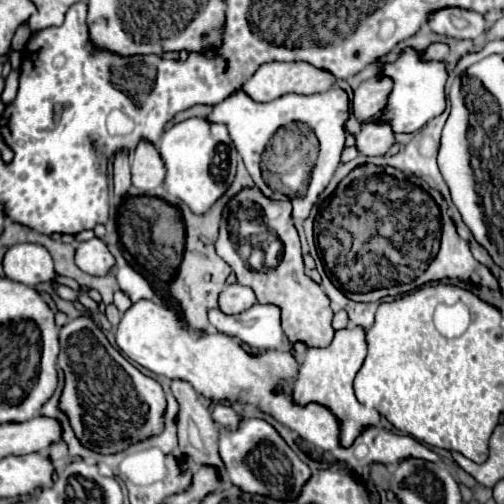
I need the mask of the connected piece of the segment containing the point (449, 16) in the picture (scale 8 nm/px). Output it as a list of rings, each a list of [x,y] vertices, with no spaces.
[[[443,7],[429,15],[427,25],[441,35],[457,39],[475,39],[485,33],[485,19],[475,11],[465,11],[461,7]]]

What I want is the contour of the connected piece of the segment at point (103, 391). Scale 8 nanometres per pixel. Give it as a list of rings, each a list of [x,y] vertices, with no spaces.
[[[83,315],[79,319],[69,321],[61,329],[59,341],[61,341],[61,353],[59,353],[57,365],[65,373],[65,387],[59,399],[59,409],[69,417],[69,423],[83,447],[97,453],[121,453],[127,447],[161,433],[161,427],[165,427],[163,417],[165,417],[165,403],[167,403],[163,387],[155,379],[135,369],[107,341],[107,337],[101,333],[101,329],[93,323],[91,317]]]

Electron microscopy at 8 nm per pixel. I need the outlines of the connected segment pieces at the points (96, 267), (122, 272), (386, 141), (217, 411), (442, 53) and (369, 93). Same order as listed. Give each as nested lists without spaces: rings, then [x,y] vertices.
[[[95,237],[91,241],[77,243],[75,263],[79,269],[83,269],[89,275],[105,275],[115,265],[115,259],[109,253],[107,245]]]
[[[119,265],[115,269],[115,277],[117,277],[117,285],[121,291],[125,291],[129,295],[131,301],[139,301],[139,299],[153,299],[155,293],[151,289],[151,285],[131,267],[131,265]]]
[[[369,123],[355,135],[355,147],[361,155],[385,155],[395,143],[393,131],[387,123]]]
[[[217,403],[213,407],[211,415],[213,415],[213,421],[221,427],[237,427],[237,423],[241,421],[241,415],[237,415],[233,407],[227,407],[227,405],[221,405],[221,403]]]
[[[433,43],[431,47],[425,49],[425,53],[427,53],[429,59],[437,59],[437,61],[441,61],[441,59],[447,59],[447,55],[449,55],[449,47],[447,47],[445,43]]]
[[[383,77],[383,79],[369,79],[369,81],[361,83],[353,91],[353,99],[351,99],[351,113],[355,115],[355,119],[357,121],[375,119],[377,113],[387,103],[387,95],[391,91],[391,85],[393,83],[387,77]]]

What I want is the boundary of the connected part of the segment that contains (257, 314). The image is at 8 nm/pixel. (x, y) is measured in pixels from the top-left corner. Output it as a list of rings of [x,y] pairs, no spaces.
[[[253,305],[237,315],[225,315],[221,309],[209,311],[211,325],[237,341],[257,349],[283,349],[281,309],[277,305]]]

